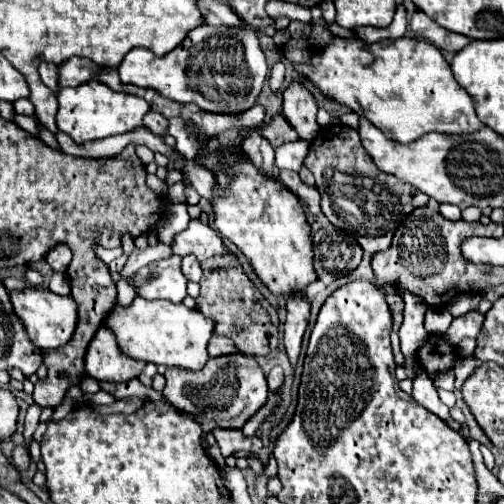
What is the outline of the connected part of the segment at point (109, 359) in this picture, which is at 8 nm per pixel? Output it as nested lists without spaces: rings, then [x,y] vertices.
[[[108,329],[96,331],[96,335],[92,337],[86,349],[86,359],[84,359],[84,371],[90,377],[98,381],[114,381],[114,383],[122,383],[138,377],[144,365],[146,365],[144,361],[124,357],[116,341],[112,341],[112,333],[108,333]]]

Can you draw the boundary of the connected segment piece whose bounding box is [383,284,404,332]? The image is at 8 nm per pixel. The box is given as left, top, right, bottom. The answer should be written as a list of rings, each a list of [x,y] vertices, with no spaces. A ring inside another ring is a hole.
[[[386,284],[383,287],[386,301],[390,308],[393,318],[392,330],[398,332],[400,325],[403,321],[403,310],[404,310],[404,301],[400,295],[395,285]]]

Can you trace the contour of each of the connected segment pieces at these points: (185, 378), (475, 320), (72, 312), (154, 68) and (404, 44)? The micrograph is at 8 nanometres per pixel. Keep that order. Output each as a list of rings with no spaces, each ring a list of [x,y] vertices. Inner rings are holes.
[[[230,353],[208,363],[200,371],[168,367],[164,397],[182,413],[192,413],[200,421],[204,433],[212,427],[242,427],[268,401],[266,377],[252,355]]]
[[[470,311],[468,315],[462,315],[462,317],[454,317],[452,325],[448,327],[446,331],[446,341],[452,343],[452,345],[458,345],[462,339],[466,337],[472,337],[476,339],[478,333],[480,333],[480,327],[482,327],[482,321],[484,321],[484,315],[480,311]]]
[[[26,287],[22,291],[14,289],[10,291],[10,301],[14,307],[14,313],[24,323],[24,329],[30,337],[30,341],[38,349],[56,349],[60,345],[66,345],[68,339],[74,333],[76,327],[76,303],[72,297],[60,297],[44,287]]]
[[[200,25],[200,29],[192,29],[192,33],[188,33],[188,37],[180,43],[180,49],[174,49],[172,53],[168,53],[168,57],[152,57],[148,49],[132,49],[120,63],[118,73],[124,83],[152,87],[164,97],[178,103],[196,103],[200,109],[212,113],[242,113],[256,103],[256,97],[268,75],[268,65],[254,31],[246,27],[232,29]]]
[[[334,37],[334,41],[324,49],[312,51],[312,67],[296,65],[296,69],[302,75],[306,75],[326,97],[348,105],[358,115],[364,115],[388,139],[398,143],[412,143],[432,131],[448,133],[448,135],[468,135],[484,127],[484,123],[478,121],[474,99],[454,79],[450,63],[446,63],[442,51],[422,39],[412,39],[412,37],[382,39],[378,43],[368,45],[364,41]]]

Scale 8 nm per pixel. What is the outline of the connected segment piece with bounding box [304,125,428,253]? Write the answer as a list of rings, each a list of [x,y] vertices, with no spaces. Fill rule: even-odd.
[[[330,125],[322,129],[324,131],[310,143],[310,153],[304,159],[304,165],[314,173],[316,189],[322,193],[322,213],[332,225],[352,233],[364,251],[378,253],[388,249],[392,233],[402,217],[412,213],[412,209],[426,205],[428,195],[382,173],[360,145],[356,129],[346,125]]]

